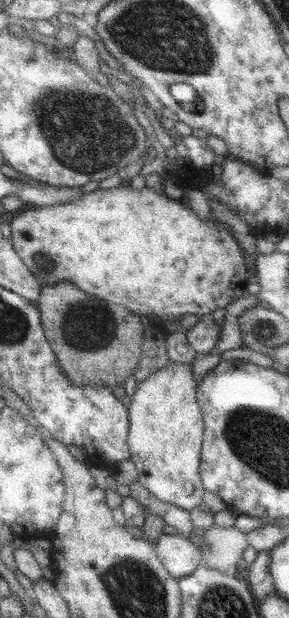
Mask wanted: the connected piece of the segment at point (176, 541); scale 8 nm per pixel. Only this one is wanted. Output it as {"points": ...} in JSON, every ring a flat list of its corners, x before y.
{"points":[[162,533,154,548,164,568,177,580,190,576,199,565,203,564,199,547,191,538,184,537,182,534]]}

